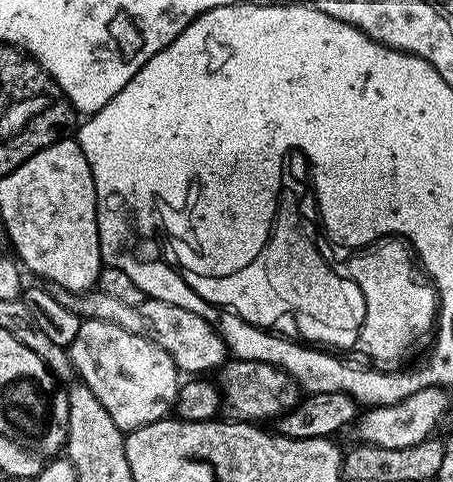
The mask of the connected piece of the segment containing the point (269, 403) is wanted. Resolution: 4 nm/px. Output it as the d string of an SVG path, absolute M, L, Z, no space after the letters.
M229 359L216 370L215 380L221 391L221 413L231 421L269 423L295 408L299 400L295 378L271 363Z

